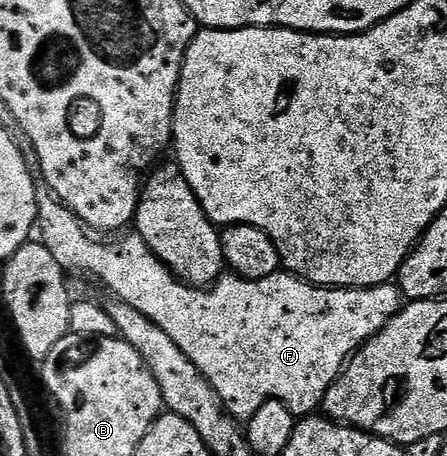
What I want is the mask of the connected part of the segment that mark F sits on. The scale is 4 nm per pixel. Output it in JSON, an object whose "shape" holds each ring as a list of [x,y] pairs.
{"shape":[[[47,185],[38,186],[37,189],[36,230],[39,232],[39,241],[47,249],[47,253],[51,253],[51,257],[55,257],[55,261],[59,261],[59,265],[64,271],[67,273],[82,271],[85,275],[94,275],[94,277],[113,294],[112,298],[114,300],[131,305],[131,309],[139,309],[139,313],[143,313],[143,317],[155,321],[155,325],[159,325],[159,329],[163,329],[163,333],[167,333],[167,337],[171,337],[171,341],[175,341],[175,345],[179,345],[179,349],[183,349],[183,353],[187,353],[187,357],[191,357],[191,361],[199,369],[199,373],[203,373],[203,377],[207,377],[207,381],[215,389],[215,393],[221,399],[221,404],[224,405],[225,410],[238,421],[248,421],[248,419],[259,410],[259,405],[263,405],[272,399],[279,401],[283,405],[287,405],[287,409],[291,409],[291,413],[295,417],[304,417],[314,414],[314,412],[324,404],[327,389],[331,389],[331,385],[341,376],[341,371],[345,368],[345,364],[349,362],[353,354],[355,354],[368,339],[375,337],[375,333],[379,333],[379,329],[383,329],[383,325],[387,325],[387,321],[391,321],[391,317],[395,317],[403,306],[401,288],[393,281],[384,283],[378,287],[366,288],[317,287],[313,283],[309,283],[306,279],[300,279],[297,275],[288,273],[278,273],[271,277],[263,277],[259,281],[251,281],[250,279],[244,279],[232,273],[225,273],[208,289],[198,289],[188,283],[182,283],[181,280],[170,271],[166,263],[159,261],[159,257],[155,257],[155,253],[151,253],[147,241],[143,241],[141,235],[125,233],[118,238],[122,238],[118,243],[100,243],[100,241],[97,240],[100,238],[94,237],[82,219],[77,216],[62,199],[59,199],[55,192]]]}

